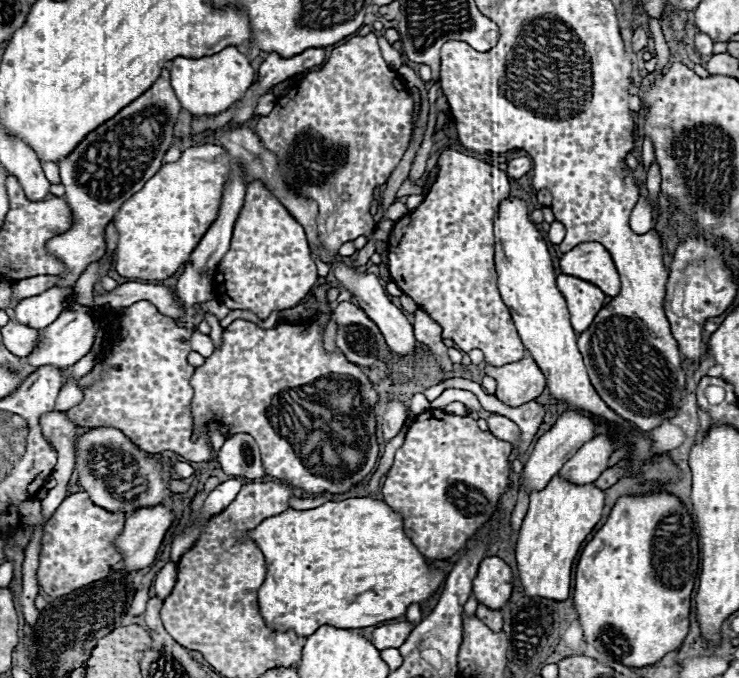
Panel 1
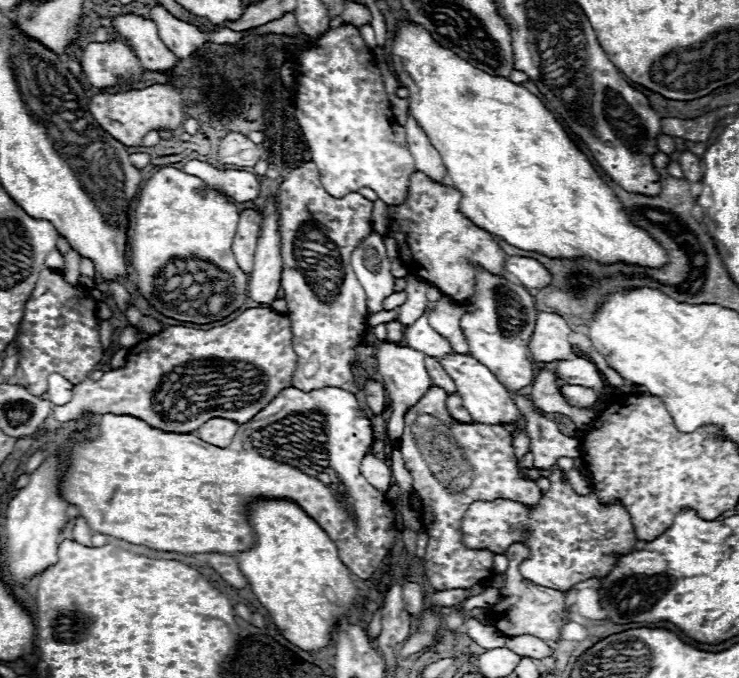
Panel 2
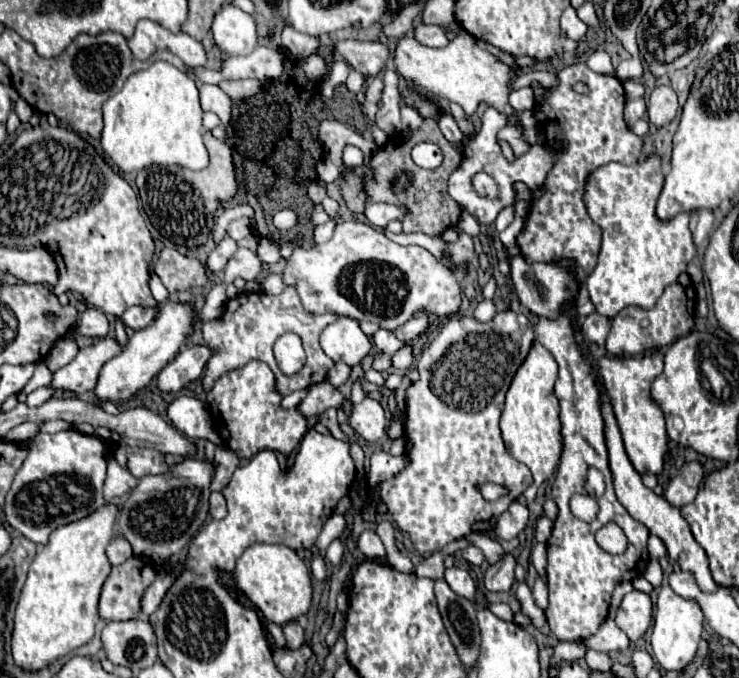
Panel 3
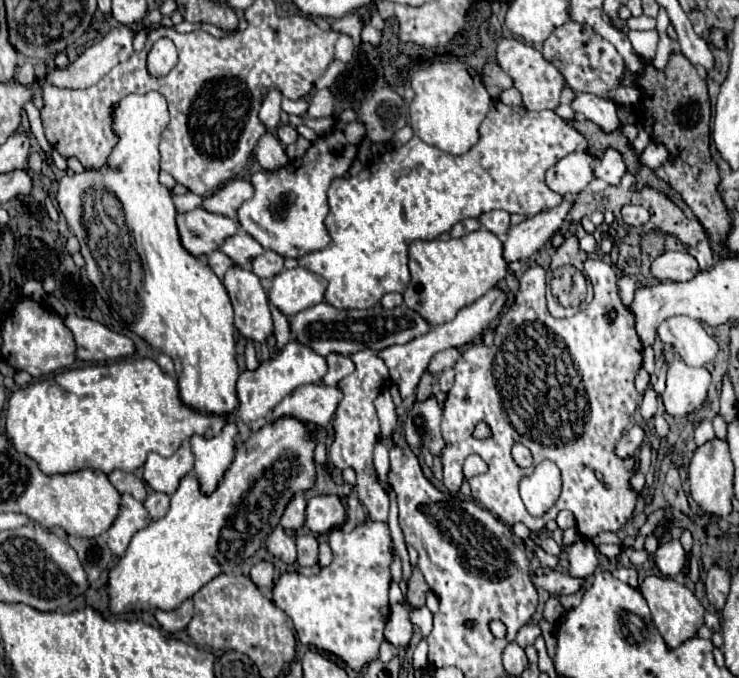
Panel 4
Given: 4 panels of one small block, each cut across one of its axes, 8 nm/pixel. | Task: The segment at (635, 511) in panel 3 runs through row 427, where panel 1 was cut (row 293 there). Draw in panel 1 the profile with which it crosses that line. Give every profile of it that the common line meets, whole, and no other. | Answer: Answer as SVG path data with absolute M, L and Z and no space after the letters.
M582 242L560 258L564 274L582 278L598 286L606 296L616 296L620 288L618 272L606 248L598 242Z

